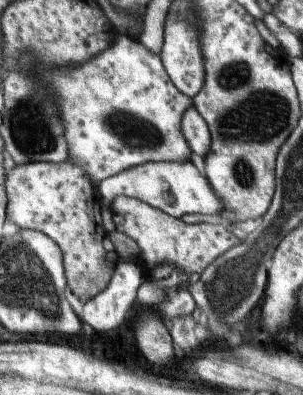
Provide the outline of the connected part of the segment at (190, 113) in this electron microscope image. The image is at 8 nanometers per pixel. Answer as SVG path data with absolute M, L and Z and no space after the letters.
M194 105L184 113L183 129L194 153L205 158L211 149L212 135L209 124Z

